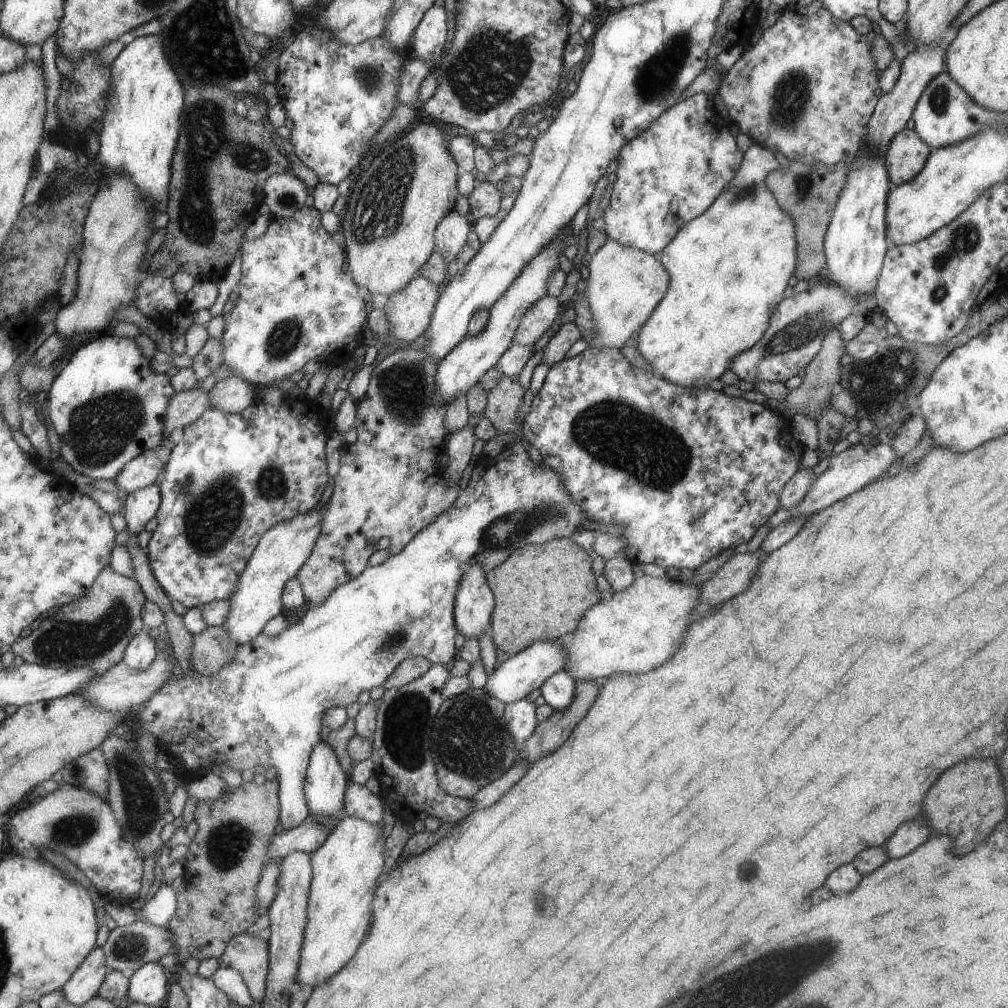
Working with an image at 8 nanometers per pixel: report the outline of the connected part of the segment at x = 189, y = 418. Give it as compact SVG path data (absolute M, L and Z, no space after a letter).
M191 388L174 392L167 403L165 422L163 422L163 440L169 440L171 432L193 422L209 406L207 392L200 388Z

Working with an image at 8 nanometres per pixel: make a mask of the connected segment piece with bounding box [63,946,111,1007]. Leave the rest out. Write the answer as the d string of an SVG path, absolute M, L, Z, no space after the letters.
M97 947L79 966L71 980L63 987L65 998L73 1006L81 1006L99 994L111 970L107 966L104 947Z

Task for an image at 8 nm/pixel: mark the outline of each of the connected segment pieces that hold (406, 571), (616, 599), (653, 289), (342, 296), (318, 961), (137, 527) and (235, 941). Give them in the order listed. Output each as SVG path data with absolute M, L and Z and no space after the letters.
M516 439L515 444L511 444L509 448L499 452L496 457L490 458L479 456L473 463L473 467L467 470L467 480L465 488L455 498L454 504L447 510L443 510L434 522L427 524L425 529L419 530L398 554L390 555L384 562L376 566L367 566L359 576L354 576L349 582L345 582L341 586L337 586L335 590L331 590L331 594L319 604L319 606L307 606L305 614L287 624L275 638L269 638L264 633L259 633L257 637L249 642L237 645L235 654L229 662L225 662L221 666L221 670L217 674L211 676L203 676L197 671L181 674L169 674L167 682L155 690L155 694L139 704L139 706L132 706L131 714L135 716L137 724L141 726L141 734L148 733L157 740L157 744L163 749L169 758L174 761L177 767L176 772L183 776L185 781L194 779L206 773L211 773L213 768L221 768L221 766L229 766L235 772L241 772L245 769L253 769L255 765L263 766L265 769L275 768L277 782L278 782L278 802L279 814L278 819L283 830L291 830L295 826L299 826L301 822L306 820L309 816L307 810L307 802L303 785L306 780L306 768L309 765L311 750L314 749L315 744L319 742L319 729L322 726L321 714L327 708L346 707L353 704L357 700L357 696L368 690L374 695L381 690L381 684L394 672L395 668L405 661L407 657L421 656L433 663L441 663L443 665L450 665L450 663L457 657L457 650L453 647L453 638L455 636L455 623L454 623L454 596L455 590L459 586L459 578L463 578L463 572L473 566L479 564L479 568L491 571L497 565L502 565L506 558L518 549L520 546L527 546L531 543L544 543L551 542L554 538L570 538L576 530L585 530L583 523L589 520L583 510L571 500L571 494L567 494L567 490L563 490L563 478L559 478L559 474L555 474L555 470L547 468L543 464L543 460L539 459L534 463L523 450L521 442Z
M649 575L636 577L625 590L607 595L603 602L587 609L579 620L579 626L563 638L563 670L570 673L574 680L595 680L601 683L617 674L639 674L661 666L677 650L681 632L685 624L691 622L691 611L699 603L699 588L699 584L693 584L687 579L671 580L666 576Z
M606 239L604 244L590 255L583 269L585 295L591 320L593 338L587 342L591 348L617 348L641 327L666 294L670 275L656 255L643 250L623 246L615 240Z
M303 206L299 210L293 213L293 216L287 218L274 217L270 219L267 230L262 235L259 235L255 239L243 238L243 246L239 246L238 249L240 255L240 278L237 281L239 288L239 296L237 296L237 302L233 304L231 310L227 314L223 314L223 333L219 336L218 340L223 346L221 352L222 364L225 364L229 368L231 375L237 376L240 379L249 382L251 386L257 387L259 391L262 389L279 382L279 380L287 379L287 376L291 376L293 372L297 372L299 368L303 368L305 362L313 360L313 358L329 358L333 356L335 352L339 352L341 356L345 354L349 342L357 340L355 334L359 334L361 330L361 324L367 316L365 312L365 302L361 300L359 292L357 292L357 286L355 286L354 280L351 280L343 270L343 250L331 240L331 236L323 230L323 226L319 224L319 212L313 208L313 206Z
M353 816L342 817L330 830L325 842L310 854L312 875L307 893L307 922L299 951L299 968L295 972L297 987L305 984L312 987L319 986L321 982L337 973L362 944L365 930L370 928L369 918L373 916L373 910L369 910L369 902L373 898L373 888L384 860L381 852L384 852L385 846L381 834L383 834L381 823L371 823Z
M148 484L143 488L131 491L126 499L126 530L137 536L145 530L145 524L155 516L160 505L160 488Z
M241 932L231 936L227 941L225 952L218 958L223 967L235 968L251 998L262 1002L265 990L265 979L268 971L268 947L265 934Z

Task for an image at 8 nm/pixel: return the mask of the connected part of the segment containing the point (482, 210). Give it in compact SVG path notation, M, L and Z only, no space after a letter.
M488 181L475 182L467 196L470 206L470 220L474 221L483 216L493 216L499 210L500 189Z

